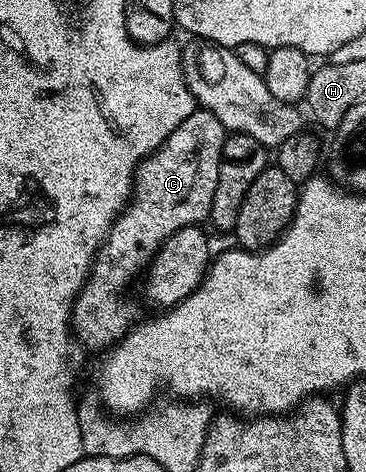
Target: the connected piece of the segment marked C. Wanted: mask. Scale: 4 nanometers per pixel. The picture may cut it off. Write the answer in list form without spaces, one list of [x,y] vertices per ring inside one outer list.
[[[197,109],[190,113],[190,117],[186,117],[186,121],[182,121],[182,125],[178,125],[178,129],[174,129],[174,133],[170,133],[170,137],[166,137],[159,149],[141,161],[132,181],[128,206],[113,221],[108,236],[104,238],[104,244],[92,263],[92,272],[88,274],[83,289],[78,293],[76,304],[72,307],[72,329],[79,342],[81,339],[86,346],[103,352],[119,343],[128,334],[137,318],[135,305],[124,296],[128,286],[135,279],[137,282],[138,276],[147,268],[152,256],[164,244],[166,237],[170,237],[170,233],[183,227],[203,224],[211,216],[214,189],[218,186],[220,172],[220,150],[225,138],[226,132],[222,121],[218,121],[214,113]]]

